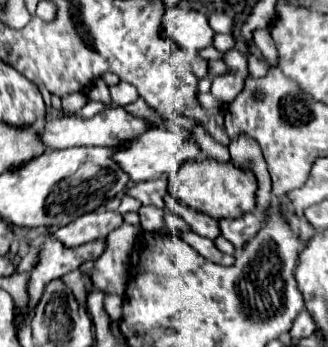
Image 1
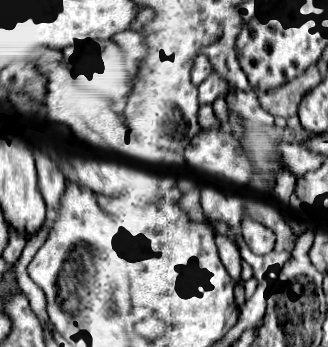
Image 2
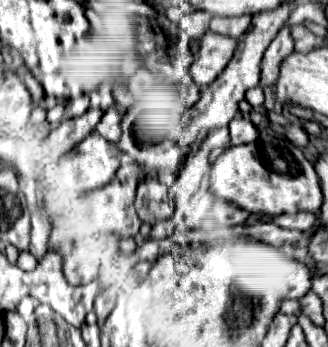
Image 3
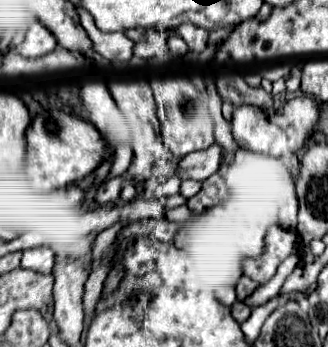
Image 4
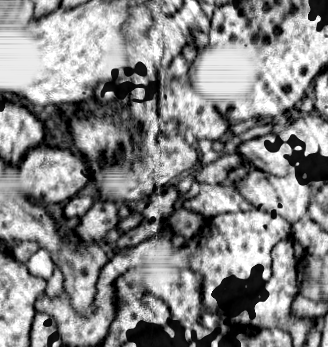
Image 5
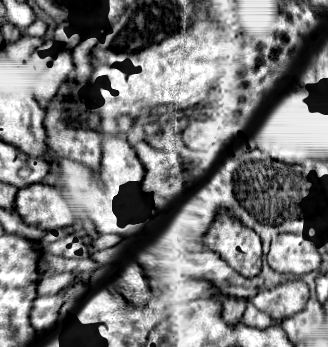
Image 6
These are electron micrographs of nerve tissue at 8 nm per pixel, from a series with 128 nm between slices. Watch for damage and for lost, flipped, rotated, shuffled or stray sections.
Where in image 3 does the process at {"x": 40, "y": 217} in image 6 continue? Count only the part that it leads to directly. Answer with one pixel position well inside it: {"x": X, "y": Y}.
{"x": 276, "y": 175}

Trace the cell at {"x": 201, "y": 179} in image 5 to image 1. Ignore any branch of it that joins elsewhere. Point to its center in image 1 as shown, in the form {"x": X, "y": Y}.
{"x": 202, "y": 225}

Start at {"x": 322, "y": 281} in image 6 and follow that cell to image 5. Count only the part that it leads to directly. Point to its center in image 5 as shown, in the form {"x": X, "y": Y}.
{"x": 311, "y": 289}

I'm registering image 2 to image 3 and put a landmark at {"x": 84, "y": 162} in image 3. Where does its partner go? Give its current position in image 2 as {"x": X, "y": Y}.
{"x": 241, "y": 164}

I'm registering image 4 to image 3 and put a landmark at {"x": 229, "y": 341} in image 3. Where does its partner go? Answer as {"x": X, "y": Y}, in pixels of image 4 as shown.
{"x": 87, "y": 314}

